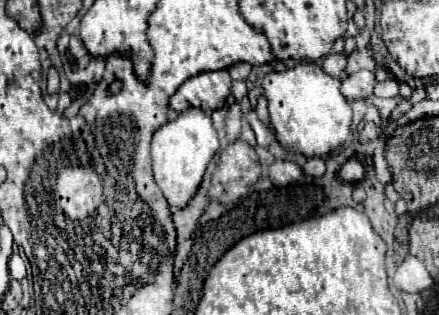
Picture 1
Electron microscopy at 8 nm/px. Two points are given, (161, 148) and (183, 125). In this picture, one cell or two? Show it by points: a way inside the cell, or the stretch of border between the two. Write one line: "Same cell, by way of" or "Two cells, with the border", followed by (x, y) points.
Same cell, by way of (167, 136)

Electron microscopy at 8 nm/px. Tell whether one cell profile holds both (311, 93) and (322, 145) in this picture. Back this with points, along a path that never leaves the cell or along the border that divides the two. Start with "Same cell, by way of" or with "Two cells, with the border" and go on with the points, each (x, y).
Same cell, by way of (321, 119)

